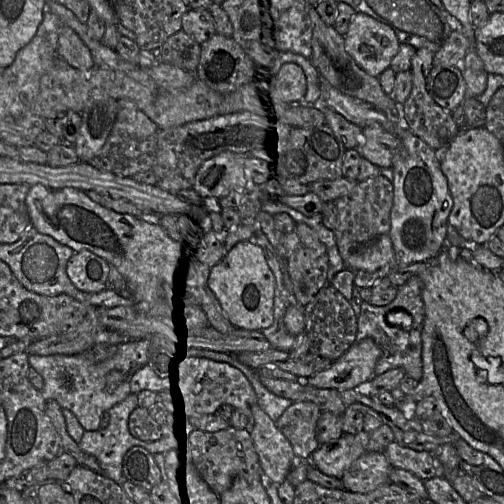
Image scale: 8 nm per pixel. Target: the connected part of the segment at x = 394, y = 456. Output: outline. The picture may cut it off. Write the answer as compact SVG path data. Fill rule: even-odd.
M394 441L383 453L393 467L410 471L422 480L445 477L445 469L435 455L438 452L418 451Z

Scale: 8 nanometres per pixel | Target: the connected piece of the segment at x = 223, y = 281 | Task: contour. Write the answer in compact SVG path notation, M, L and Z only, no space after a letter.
M249 240L234 245L219 263L209 268L209 286L235 328L261 331L273 324L276 281L259 245Z

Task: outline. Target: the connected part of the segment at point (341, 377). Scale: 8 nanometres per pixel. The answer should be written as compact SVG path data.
M371 338L355 342L327 369L304 379L318 388L352 389L371 383L381 349Z

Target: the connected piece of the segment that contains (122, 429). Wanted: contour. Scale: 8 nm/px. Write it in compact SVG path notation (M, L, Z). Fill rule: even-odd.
M130 393L122 401L116 403L107 412L109 414L109 423L106 428L99 429L97 431L85 431L84 428L79 423L76 416L68 409L62 408L62 414L66 422L66 429L69 436L74 440L75 443L86 453L94 456L102 469L102 474L116 483L121 483L123 481L122 475L122 458L124 454L132 447L139 446L147 450L149 453L156 454L155 464L156 464L156 485L161 482L161 472L160 465L162 465L162 455L161 453L167 448L172 436L176 432L172 432L163 436L161 439L151 442L145 442L134 438L128 430L128 419L131 412L138 407L137 404L137 394Z

